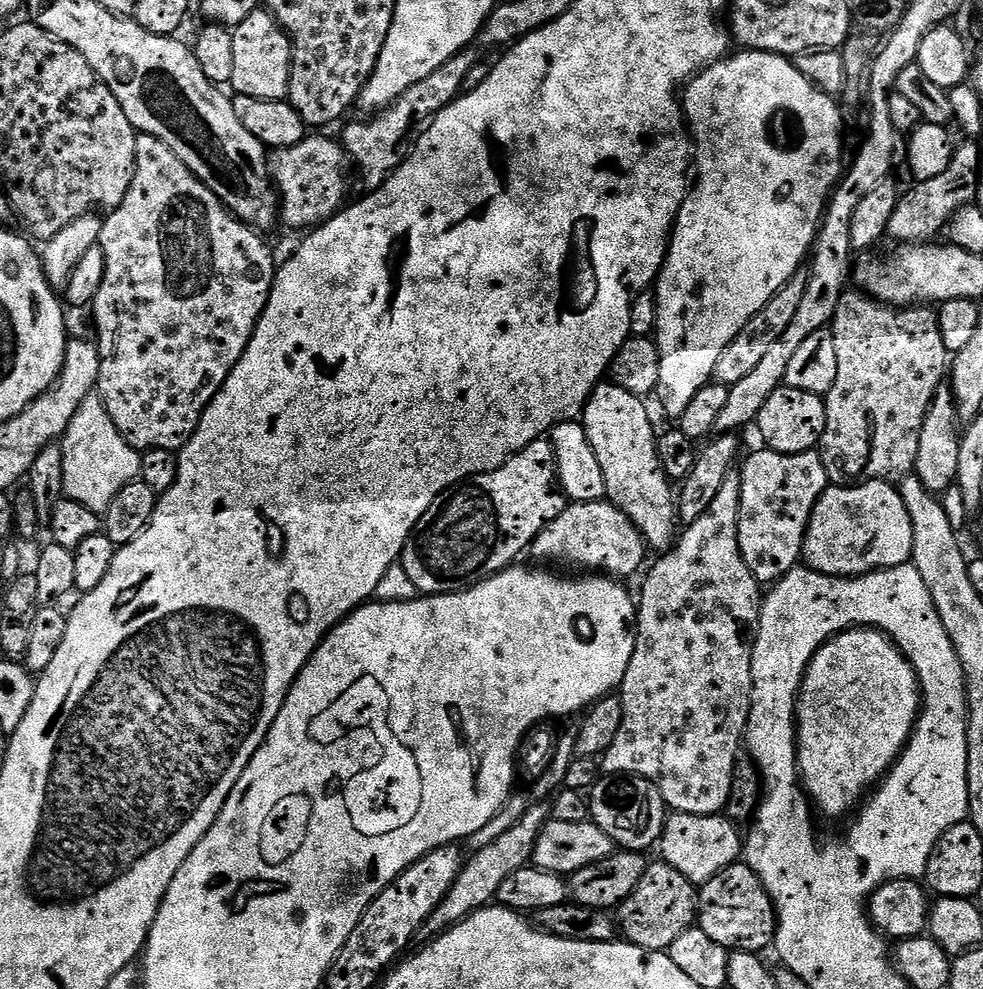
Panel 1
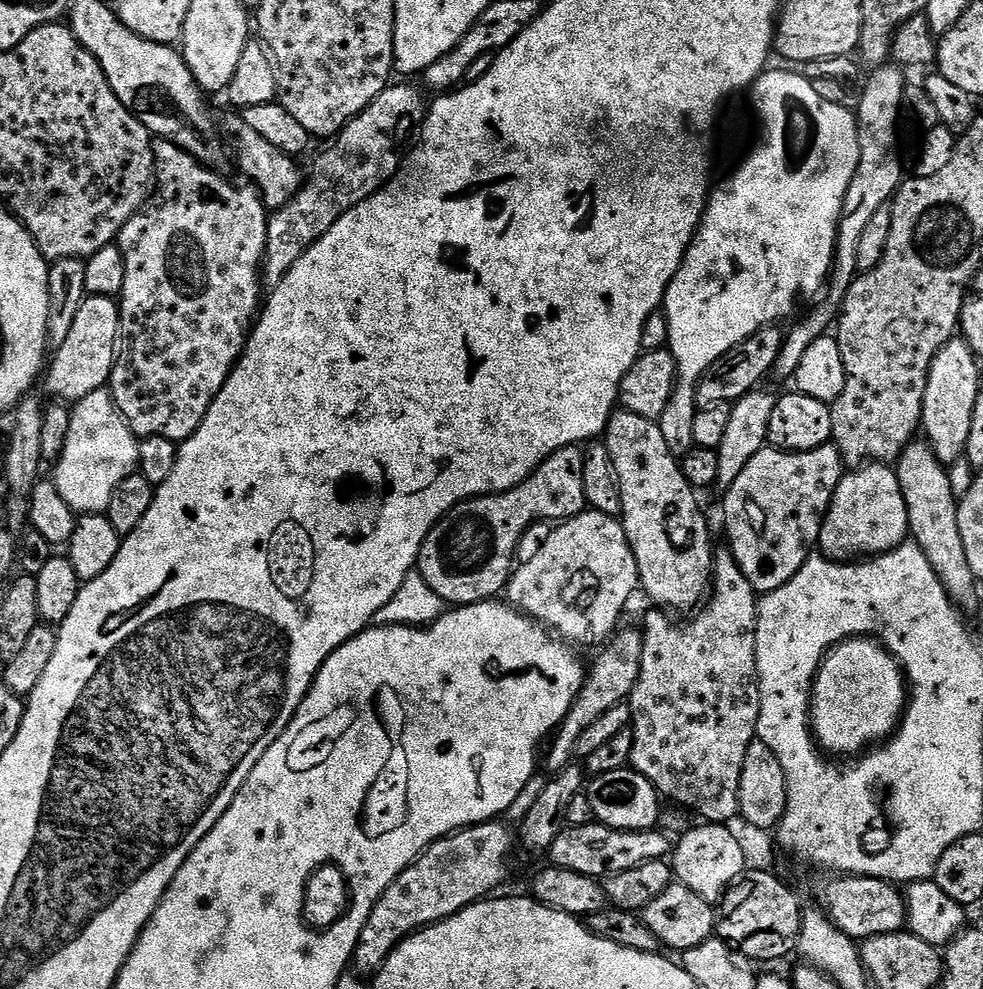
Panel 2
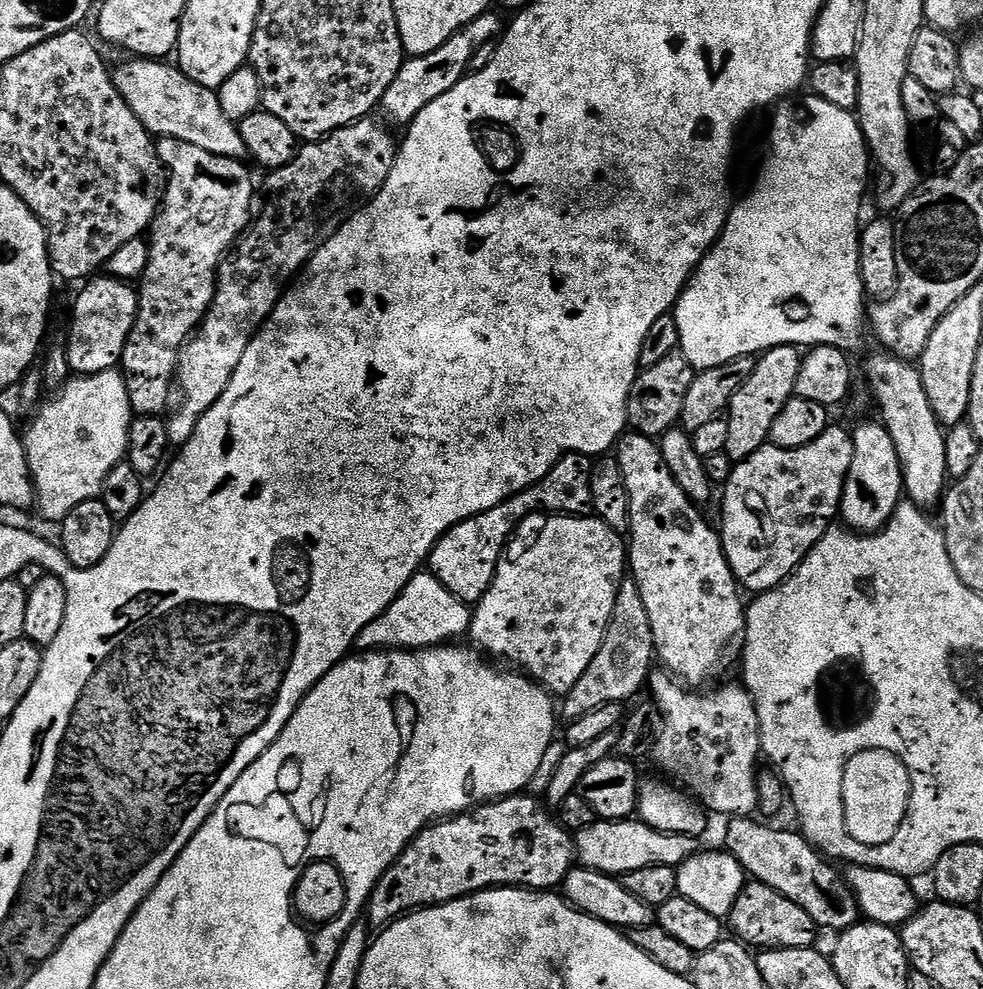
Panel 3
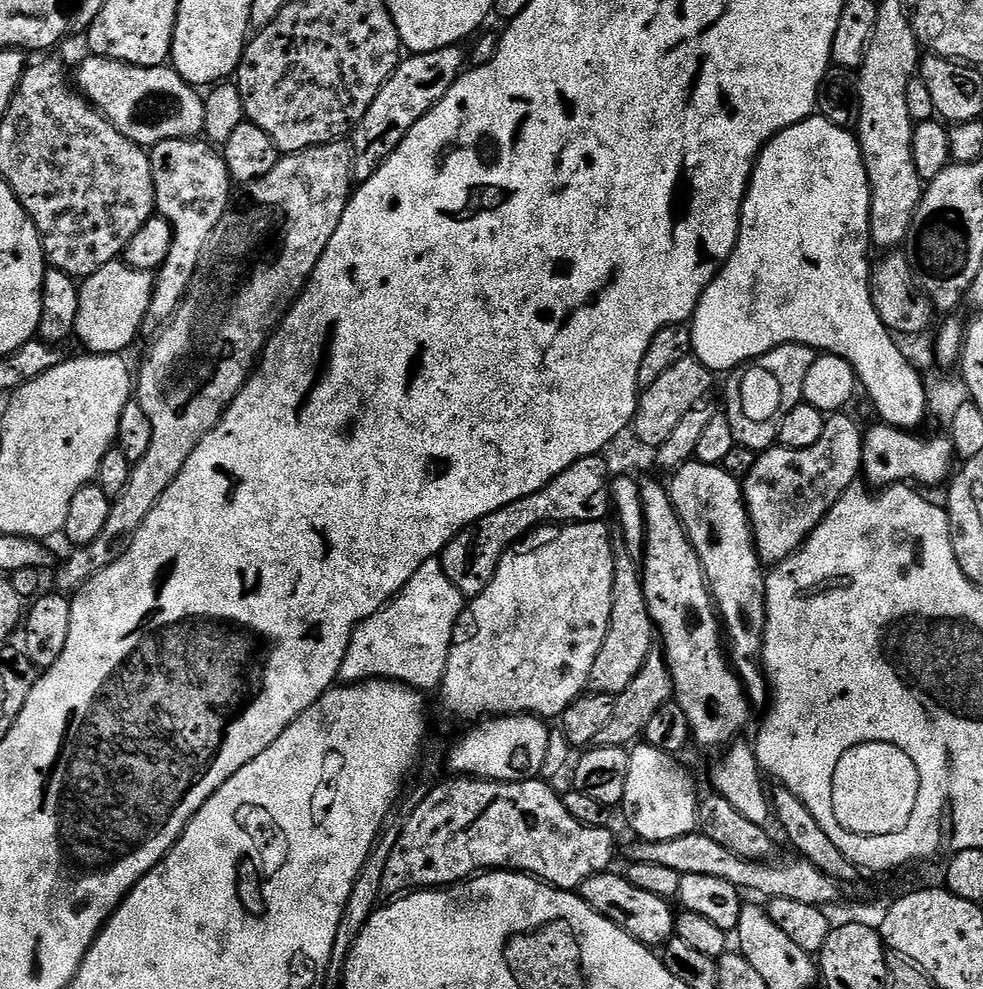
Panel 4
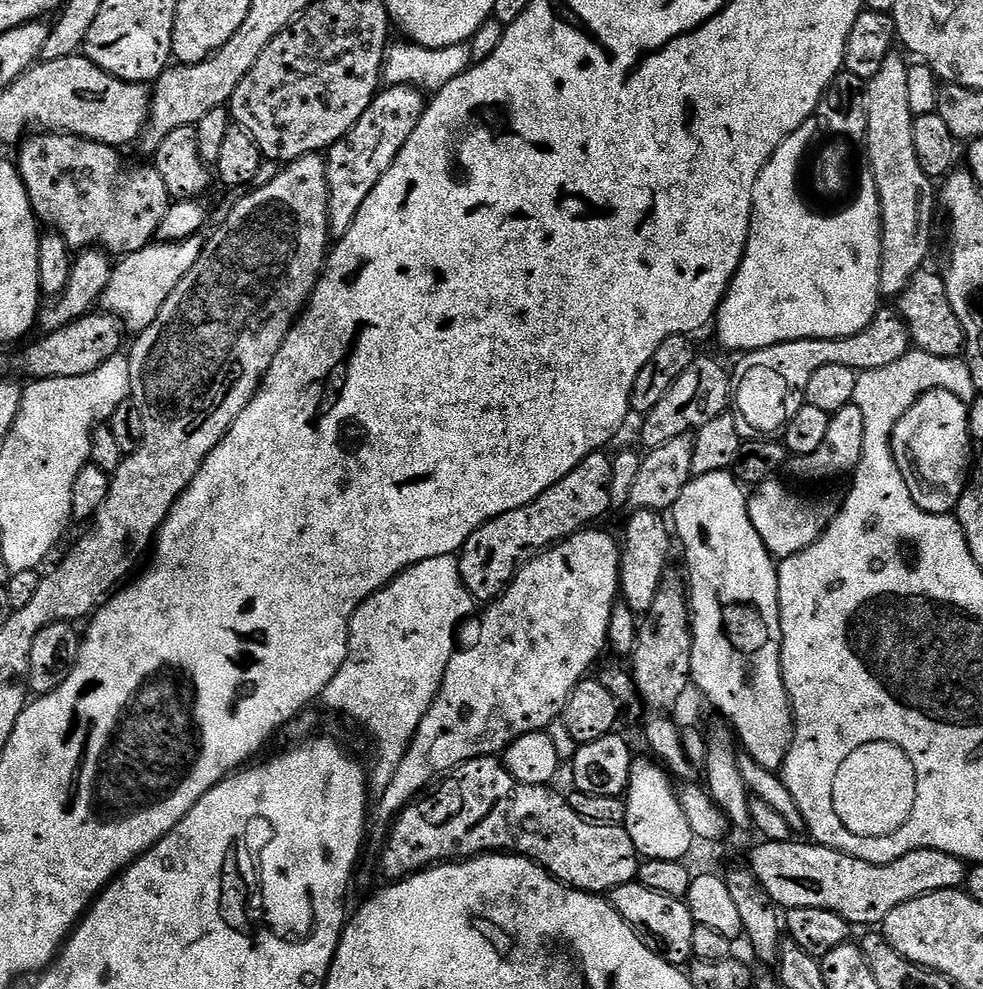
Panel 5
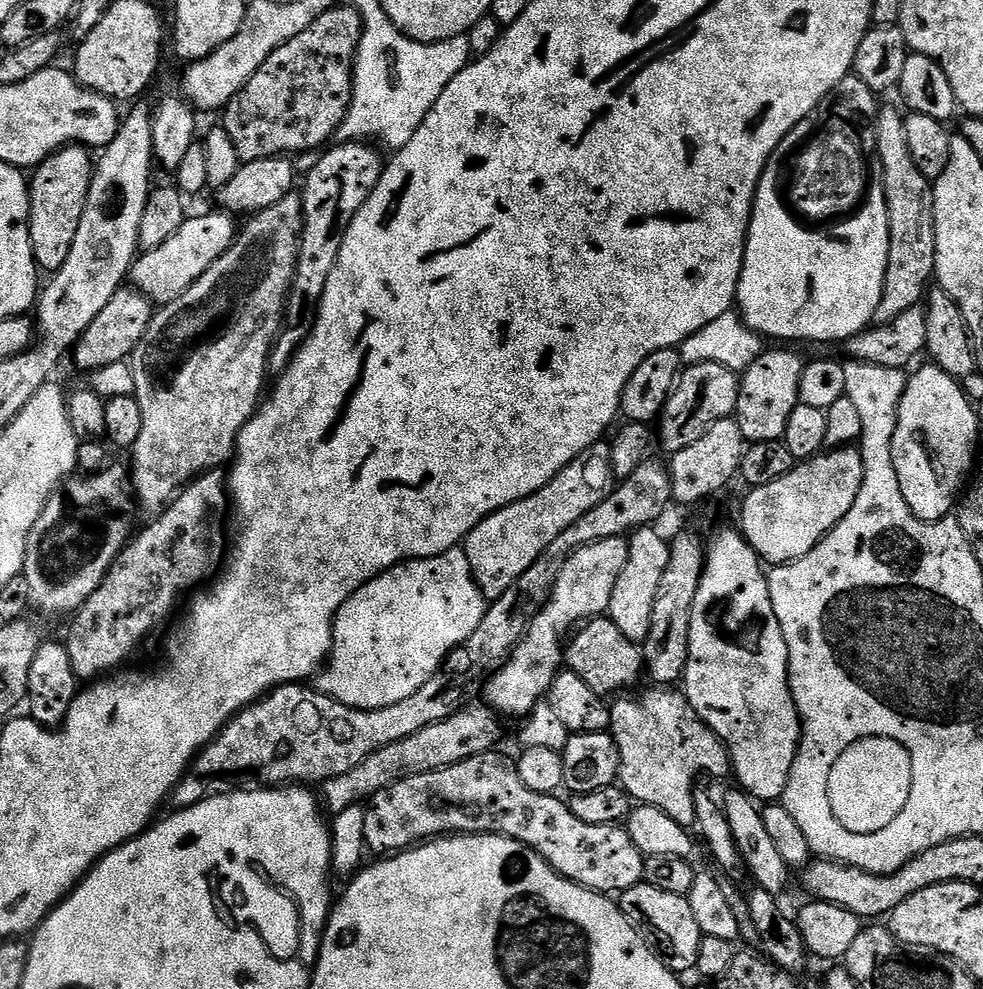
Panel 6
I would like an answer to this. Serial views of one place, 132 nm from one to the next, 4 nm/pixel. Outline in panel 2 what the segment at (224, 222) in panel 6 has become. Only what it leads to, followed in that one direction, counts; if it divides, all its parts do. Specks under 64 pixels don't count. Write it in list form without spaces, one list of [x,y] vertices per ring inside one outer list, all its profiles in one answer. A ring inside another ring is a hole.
[[[85,296],[66,342],[51,353],[46,368],[48,392],[64,402],[78,402],[94,390],[108,388],[120,342],[120,305],[110,296]]]

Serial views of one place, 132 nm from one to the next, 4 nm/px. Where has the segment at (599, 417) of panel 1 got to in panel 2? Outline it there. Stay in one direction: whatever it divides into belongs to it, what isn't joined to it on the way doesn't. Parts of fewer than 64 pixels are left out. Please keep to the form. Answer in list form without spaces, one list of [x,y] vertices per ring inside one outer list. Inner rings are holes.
[[[617,410],[604,429],[603,439],[610,450],[610,458],[622,486],[620,516],[626,538],[630,542],[630,550],[634,550],[634,562],[638,562],[642,592],[656,603],[653,605],[657,609],[691,613],[709,595],[714,580],[712,536],[708,533],[707,518],[700,513],[697,493],[686,482],[678,457],[670,454],[670,446],[666,446],[666,438],[662,438],[662,430],[657,421],[641,418],[633,412]]]

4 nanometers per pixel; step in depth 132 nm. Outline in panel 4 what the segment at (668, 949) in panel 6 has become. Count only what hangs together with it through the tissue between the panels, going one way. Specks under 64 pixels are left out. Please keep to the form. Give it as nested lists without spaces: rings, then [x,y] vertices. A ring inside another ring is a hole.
[[[609,870],[586,878],[578,894],[594,911],[605,916],[610,922],[614,922],[614,926],[630,934],[639,944],[653,950],[667,944],[676,935],[677,913],[672,912],[673,905],[646,890],[638,890],[638,886],[628,881],[627,875],[620,873],[619,876],[616,870]]]

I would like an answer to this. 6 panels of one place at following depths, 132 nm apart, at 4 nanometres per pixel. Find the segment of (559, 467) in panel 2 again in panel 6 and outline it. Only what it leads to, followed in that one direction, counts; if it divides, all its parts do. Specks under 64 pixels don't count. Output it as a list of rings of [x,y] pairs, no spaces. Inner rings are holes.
[[[601,442],[590,446],[570,466],[566,466],[542,490],[487,516],[463,541],[466,558],[470,558],[470,570],[485,600],[502,598],[538,562],[542,550],[558,538],[558,534],[574,526],[582,514],[594,510],[602,498],[612,493],[617,476],[612,469],[611,443]]]

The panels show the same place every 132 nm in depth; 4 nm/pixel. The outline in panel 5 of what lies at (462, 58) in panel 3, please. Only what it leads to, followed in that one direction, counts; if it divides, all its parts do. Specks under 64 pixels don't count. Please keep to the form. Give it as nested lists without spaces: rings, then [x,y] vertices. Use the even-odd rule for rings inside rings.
[[[408,84],[385,87],[377,92],[366,114],[358,118],[347,136],[343,136],[338,143],[327,149],[328,231],[333,237],[344,236],[346,230],[350,230],[354,218],[358,218],[362,202],[370,198],[370,190],[374,190],[386,170],[390,170],[394,158],[410,138],[414,126],[418,126],[425,107],[426,96],[421,89],[411,88]]]

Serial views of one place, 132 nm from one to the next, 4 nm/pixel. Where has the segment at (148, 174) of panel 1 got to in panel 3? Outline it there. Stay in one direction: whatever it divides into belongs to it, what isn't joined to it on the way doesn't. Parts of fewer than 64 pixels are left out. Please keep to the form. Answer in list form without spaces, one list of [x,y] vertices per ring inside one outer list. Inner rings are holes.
[[[169,136],[156,140],[156,153],[164,166],[166,183],[160,210],[147,237],[150,262],[138,281],[138,314],[120,364],[133,413],[136,416],[163,417],[169,407],[168,395],[171,397],[174,392],[180,351],[210,310],[216,293],[216,273],[220,271],[220,261],[233,251],[236,241],[253,219],[254,204],[252,208],[252,176],[243,168],[245,165],[241,161],[210,154],[210,150],[201,150],[199,146],[190,146],[190,142]]]

